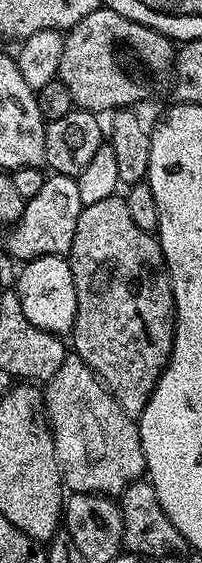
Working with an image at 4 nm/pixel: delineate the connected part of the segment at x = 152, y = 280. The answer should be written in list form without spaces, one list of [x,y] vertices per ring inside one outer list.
[[[115,194],[106,197],[106,201],[84,205],[78,217],[78,229],[74,229],[74,245],[66,258],[78,297],[76,320],[70,332],[71,350],[103,381],[120,408],[128,415],[138,417],[142,409],[146,409],[152,390],[168,364],[176,328],[172,286],[159,238],[151,231],[138,229],[130,218],[130,209],[126,209],[126,201]]]

